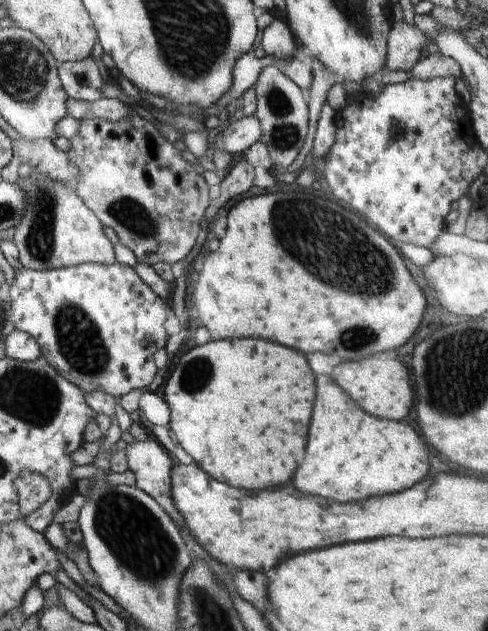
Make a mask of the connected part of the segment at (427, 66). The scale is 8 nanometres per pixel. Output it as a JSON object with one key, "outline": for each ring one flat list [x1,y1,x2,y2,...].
{"outline":[[441,52,433,53,433,55,425,53,410,70,415,79,463,78,459,63]]}

